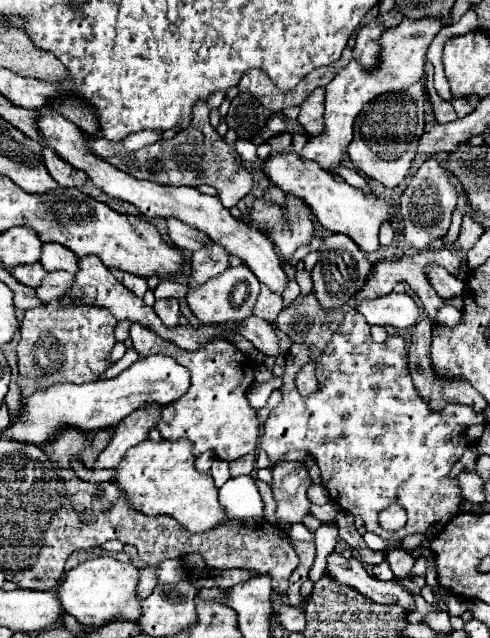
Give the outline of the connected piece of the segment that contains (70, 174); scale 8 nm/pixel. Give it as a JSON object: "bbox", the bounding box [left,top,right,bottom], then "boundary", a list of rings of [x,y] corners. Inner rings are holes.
{"bbox":[44,147,86,187],"boundary":[[[50,147],[44,149],[44,163],[52,179],[62,187],[80,187],[86,181],[86,175],[80,169],[74,169],[62,157],[56,157],[56,153]]]}

